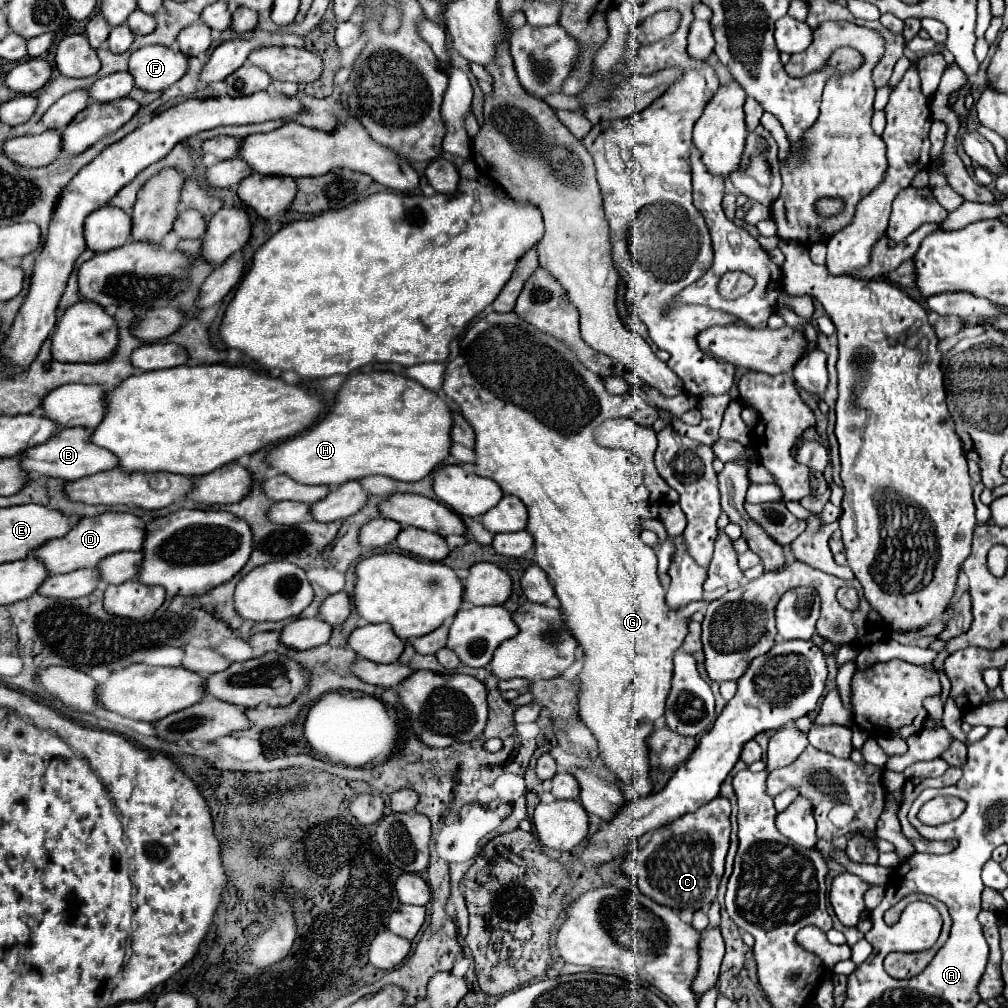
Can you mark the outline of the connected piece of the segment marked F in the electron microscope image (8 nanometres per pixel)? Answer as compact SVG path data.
M144 46L130 56L130 68L128 72L134 78L134 86L146 92L162 92L170 88L176 80L180 80L188 70L188 58L180 54L178 50L166 48L166 46Z

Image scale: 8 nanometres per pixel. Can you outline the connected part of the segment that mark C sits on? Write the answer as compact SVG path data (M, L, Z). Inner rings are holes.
M716 796L696 812L684 814L668 826L658 828L650 842L628 854L624 872L632 876L634 886L654 902L668 908L690 908L708 912L716 900L718 884L724 874L724 860L730 838L730 800Z

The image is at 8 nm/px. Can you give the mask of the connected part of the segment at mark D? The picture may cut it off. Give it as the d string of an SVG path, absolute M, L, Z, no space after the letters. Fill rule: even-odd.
M106 512L94 518L80 518L70 532L64 538L48 540L48 544L42 544L32 552L36 560L48 568L48 574L66 574L74 572L80 568L94 568L102 558L124 552L124 550L134 550L138 552L144 542L144 532L146 532L146 522L134 514L124 514L124 512Z

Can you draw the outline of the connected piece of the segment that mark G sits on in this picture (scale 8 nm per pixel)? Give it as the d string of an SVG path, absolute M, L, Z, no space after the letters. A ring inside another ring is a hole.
M490 312L490 314L486 314L484 318L480 318L478 322L474 322L468 330L466 330L466 334L464 334L464 338L460 340L460 354L456 356L456 358L452 358L450 362L448 362L448 366L446 366L446 372L444 372L444 384L442 384L442 392L456 404L456 408L460 410L460 414L472 424L472 428L474 428L474 432L476 432L476 446L474 446L474 454L476 454L476 462L474 462L474 466L472 466L472 470L476 472L476 474L480 474L480 476L486 476L486 478L492 478L494 482L498 482L498 486L504 490L504 494L514 494L514 496L518 496L524 504L526 504L526 508L528 508L528 524L526 524L526 530L532 534L532 538L534 538L534 548L536 548L536 558L534 558L534 562L548 574L548 580L552 582L552 586L554 586L554 590L556 590L556 596L560 598L560 608L562 608L562 614L566 616L566 624L568 624L568 628L570 628L570 632L574 634L574 638L578 640L578 644L580 644L580 652L586 656L586 662L584 662L584 668L580 670L580 674L578 674L578 712L580 712L580 720L592 730L592 734L596 736L596 740L598 740L598 752L600 752L600 758L602 758L602 762L608 766L608 768L612 768L612 772L624 782L624 784L628 784L628 786L634 786L634 790L636 790L636 794L638 796L648 796L650 792L652 792L652 782L650 782L650 770L648 770L648 746L646 746L646 738L652 734L652 730L654 730L654 722L656 722L656 718L660 718L662 714L664 714L664 704L666 704L666 696L668 696L668 690L670 690L670 680L672 680L672 658L674 658L674 652L682 646L682 642L684 642L684 636L688 633L688 618L696 612L696 610L706 610L708 604L711 601L702 600L696 601L692 604L692 608L682 608L682 610L670 610L668 608L668 604L666 604L666 588L660 584L660 580L658 580L658 574L656 574L656 564L658 564L658 560L656 560L656 554L654 554L654 548L659 542L658 536L656 533L648 530L644 530L642 528L642 510L640 510L640 504L642 502L650 502L650 504L654 504L652 500L649 498L649 491L644 485L643 482L643 474L642 476L638 476L635 474L635 470L630 465L630 460L634 458L628 450L622 450L622 448L616 448L613 450L611 448L604 448L604 446L600 446L600 444L596 444L596 440L594 440L594 430L604 422L604 420L610 420L610 418L620 418L620 416L624 416L624 418L632 418L632 420L636 420L638 424L642 424L642 426L652 426L652 422L658 418L658 410L654 408L654 406L650 406L650 404L646 404L640 396L636 396L636 394L622 394L622 396L614 396L614 394L610 394L610 392L606 392L606 388L604 388L604 382L602 382L602 378L600 376L596 376L594 372L588 372L578 360L576 360L576 356L560 342L560 340L556 340L554 336L550 336L550 334L546 334L546 332L540 332L538 328L532 328L530 324L526 324L524 320L520 320L514 312L508 312L508 314L496 314L496 312Z

